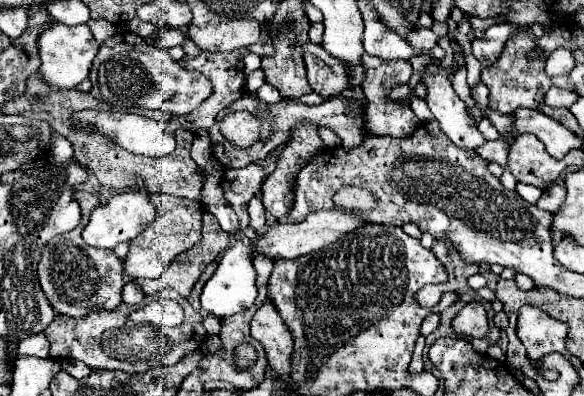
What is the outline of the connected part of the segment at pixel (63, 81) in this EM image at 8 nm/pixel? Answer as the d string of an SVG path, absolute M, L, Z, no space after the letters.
M51 22L51 28L39 36L39 56L41 56L39 76L49 86L55 86L61 90L75 88L89 76L89 68L97 52L99 52L99 42L93 38L89 26L83 24L83 26L65 28L65 24Z

